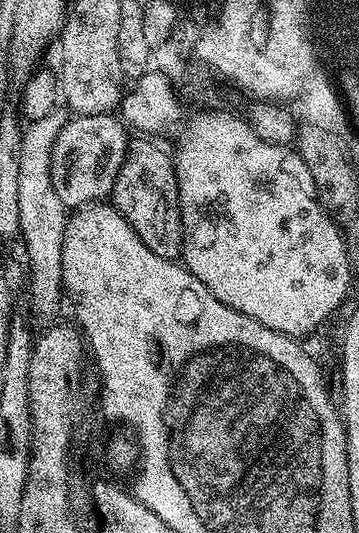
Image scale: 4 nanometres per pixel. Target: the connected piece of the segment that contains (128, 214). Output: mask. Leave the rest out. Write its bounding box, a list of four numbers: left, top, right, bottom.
[111,138,180,260]

